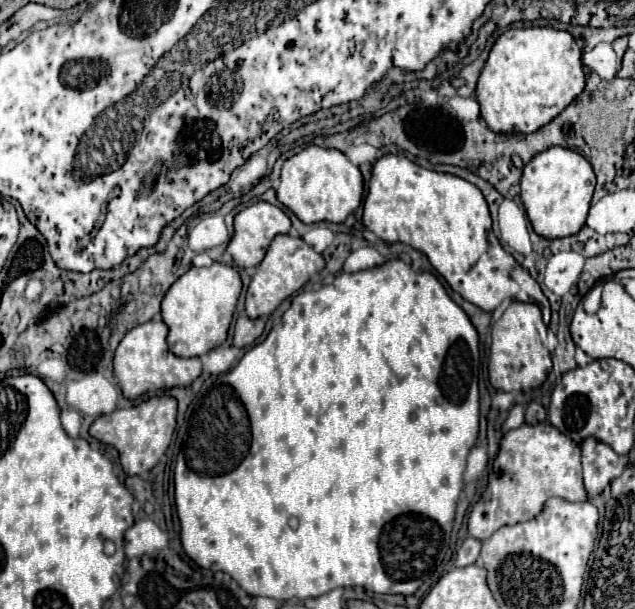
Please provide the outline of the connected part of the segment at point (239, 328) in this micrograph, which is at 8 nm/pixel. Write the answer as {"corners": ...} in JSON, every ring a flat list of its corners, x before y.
{"corners":[[239,315,235,323,235,333,233,333,233,345,235,347,245,347,251,345,261,333,263,333,263,319,249,319,247,315]]}

